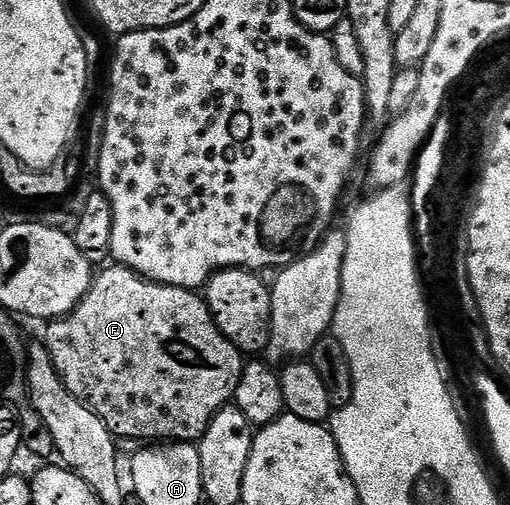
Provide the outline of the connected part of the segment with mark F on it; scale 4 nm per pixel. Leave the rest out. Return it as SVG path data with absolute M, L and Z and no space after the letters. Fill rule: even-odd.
M116 263L102 268L94 276L93 286L87 291L87 295L65 317L58 317L46 324L43 344L45 350L51 355L53 366L63 379L67 391L75 395L80 401L84 401L90 409L103 419L103 423L113 432L114 438L134 437L139 443L170 443L170 442L200 442L201 436L207 431L211 419L217 412L233 400L233 392L241 378L241 366L243 354L236 349L231 342L219 331L219 327L213 321L213 312L209 310L204 296L198 295L191 289L180 289L170 285L160 285L154 281L146 281L137 276L135 271L125 269Z

